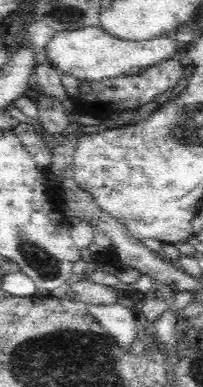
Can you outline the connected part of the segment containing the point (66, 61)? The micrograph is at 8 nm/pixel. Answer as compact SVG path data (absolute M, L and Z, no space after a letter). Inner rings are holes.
M97 25L79 30L63 30L51 38L45 50L59 73L73 74L79 80L102 81L141 74L151 66L179 57L183 53L183 46L177 43L173 34L145 40L125 40L114 37Z

